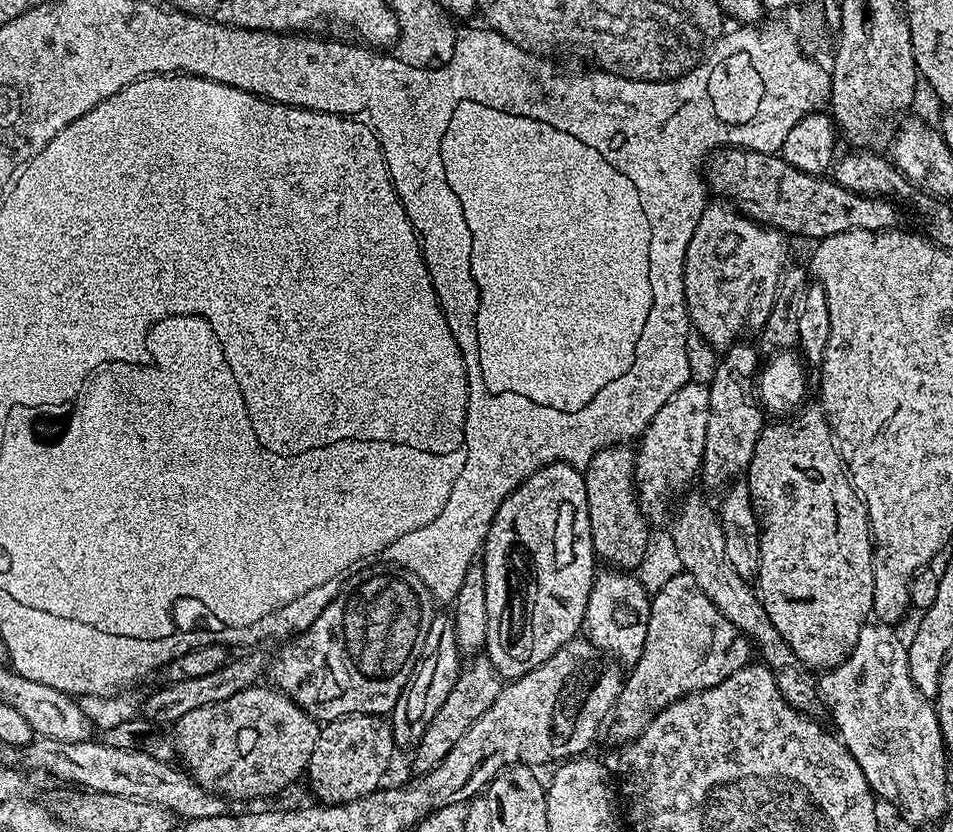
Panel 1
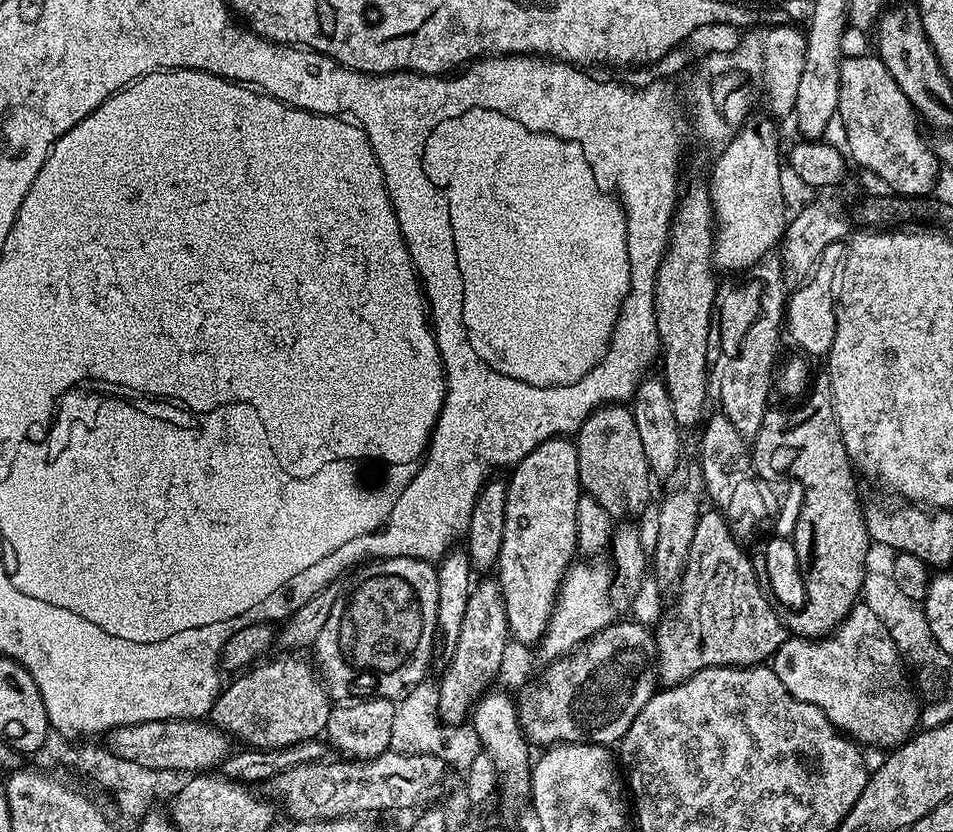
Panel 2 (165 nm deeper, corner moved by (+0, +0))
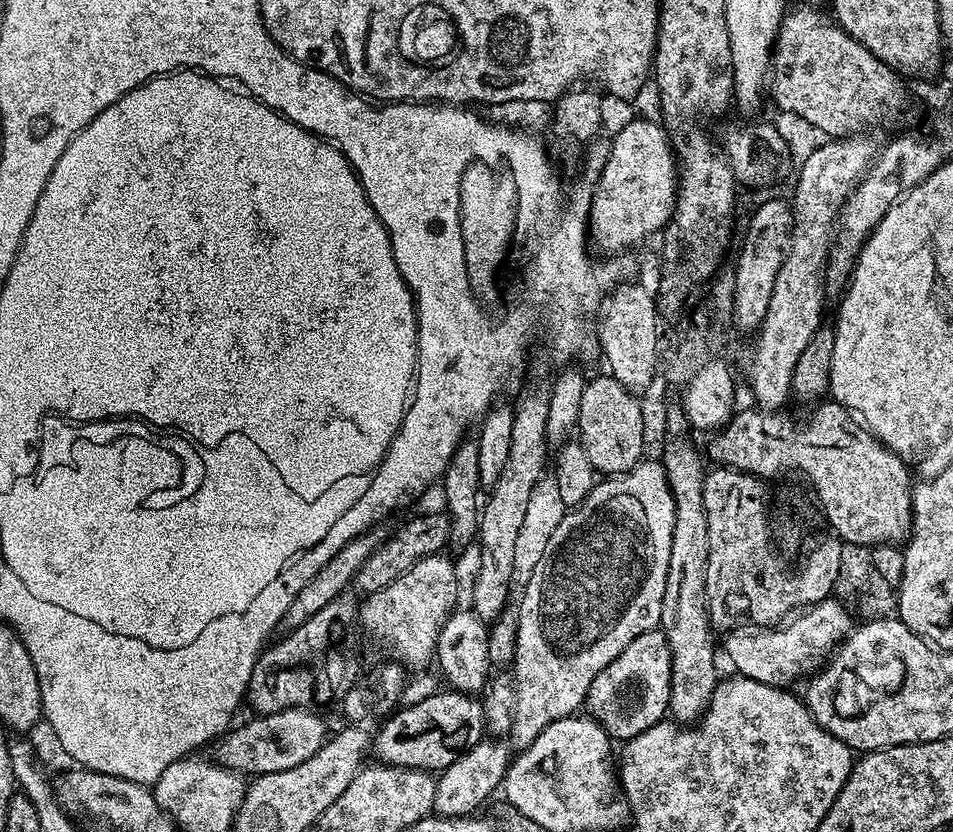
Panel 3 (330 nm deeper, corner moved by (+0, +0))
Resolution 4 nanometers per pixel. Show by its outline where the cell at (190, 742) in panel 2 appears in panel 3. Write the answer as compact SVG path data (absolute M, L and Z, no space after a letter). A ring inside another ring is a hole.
M287 708L251 717L252 720L234 732L225 733L215 745L214 758L225 768L244 776L278 773L301 765L316 753L328 737L325 722L313 709Z

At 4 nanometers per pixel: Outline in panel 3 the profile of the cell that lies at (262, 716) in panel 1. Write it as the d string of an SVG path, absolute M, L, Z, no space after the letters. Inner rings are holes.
M345 594L334 598L334 602L326 602L326 606L322 606L314 618L298 626L298 630L287 633L276 645L265 647L256 660L254 674L250 674L246 693L247 707L252 707L253 713L267 714L287 708L315 709L316 704L343 701L358 680L356 652L351 640L358 632L358 600L355 598L355 595Z

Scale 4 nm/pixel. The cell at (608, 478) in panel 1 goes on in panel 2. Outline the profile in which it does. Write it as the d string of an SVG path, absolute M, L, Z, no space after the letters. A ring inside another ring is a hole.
M617 402L605 403L597 408L589 414L579 432L575 433L574 443L578 450L581 489L590 498L594 498L598 506L606 506L613 518L640 514L649 503L648 491L654 480L648 469L646 453L631 407Z

